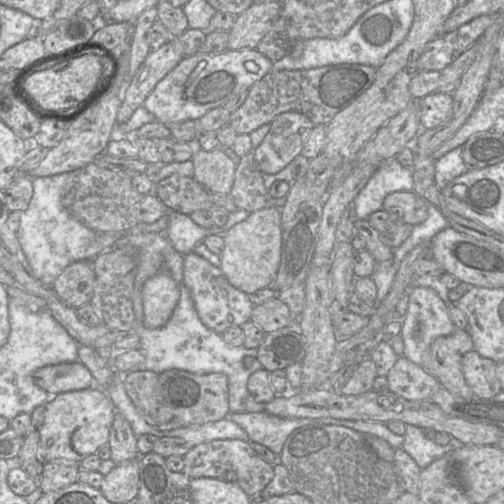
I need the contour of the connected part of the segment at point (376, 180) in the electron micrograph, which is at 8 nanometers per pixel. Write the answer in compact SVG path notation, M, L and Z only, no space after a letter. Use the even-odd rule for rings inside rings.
M396 157L386 160L354 199L356 219L368 219L373 212L383 209L384 199L390 193L413 190L412 169L403 166Z

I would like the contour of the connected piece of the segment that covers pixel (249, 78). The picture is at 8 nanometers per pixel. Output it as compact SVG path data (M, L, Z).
M257 49L225 50L217 54L195 53L184 57L145 99L143 106L157 121L172 125L198 120L211 109L223 106L272 71L272 61Z

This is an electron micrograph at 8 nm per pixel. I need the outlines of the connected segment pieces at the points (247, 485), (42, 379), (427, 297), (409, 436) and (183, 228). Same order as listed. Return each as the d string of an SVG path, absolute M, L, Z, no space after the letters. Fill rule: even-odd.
M219 439L193 446L183 456L182 472L190 478L210 477L238 485L251 500L260 499L261 491L274 476L273 465L264 461L251 446L239 439Z
M78 360L39 368L32 378L37 386L51 395L99 386L90 370Z
M414 287L410 288L407 294L409 296L408 310L400 333L404 342L403 356L422 366L424 352L429 349L432 342L439 336L451 334L457 327L450 318L448 304L432 288Z
M406 424L401 449L416 462L420 469L423 469L435 459L442 457L459 445L466 444L460 444L452 438L452 441L447 445L438 445L434 441L425 438L421 428Z
M236 209L229 213L226 223L222 227L203 228L197 225L189 215L177 211L169 211L169 223L165 234L173 248L182 255L193 252L194 247L208 235L222 235L237 223L245 220L249 212Z

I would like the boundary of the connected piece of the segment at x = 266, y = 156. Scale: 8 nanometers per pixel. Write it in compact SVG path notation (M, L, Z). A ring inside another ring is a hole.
M289 111L276 116L268 134L253 150L258 169L264 174L276 174L300 155L314 128L304 114Z

